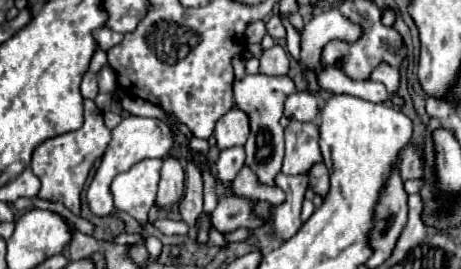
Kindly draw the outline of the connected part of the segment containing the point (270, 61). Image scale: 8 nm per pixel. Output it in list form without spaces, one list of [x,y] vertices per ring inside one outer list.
[[[275,44],[271,50],[263,52],[263,56],[259,60],[261,60],[261,68],[259,68],[261,74],[267,74],[267,76],[285,76],[289,72],[287,52],[279,44]]]

